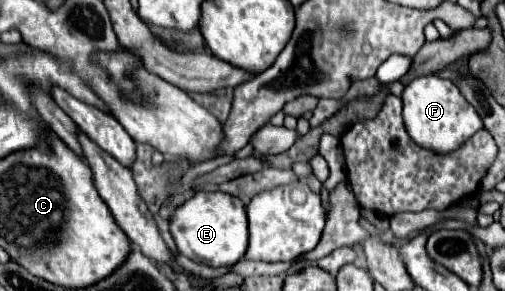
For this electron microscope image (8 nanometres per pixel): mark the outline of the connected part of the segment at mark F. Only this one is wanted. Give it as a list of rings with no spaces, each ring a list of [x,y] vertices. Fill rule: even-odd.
[[[435,74],[419,76],[411,84],[407,84],[401,94],[401,100],[405,128],[419,146],[425,146],[425,150],[451,154],[477,130],[483,128],[483,120],[479,118],[475,108],[463,98],[459,88],[451,80],[443,80]]]

